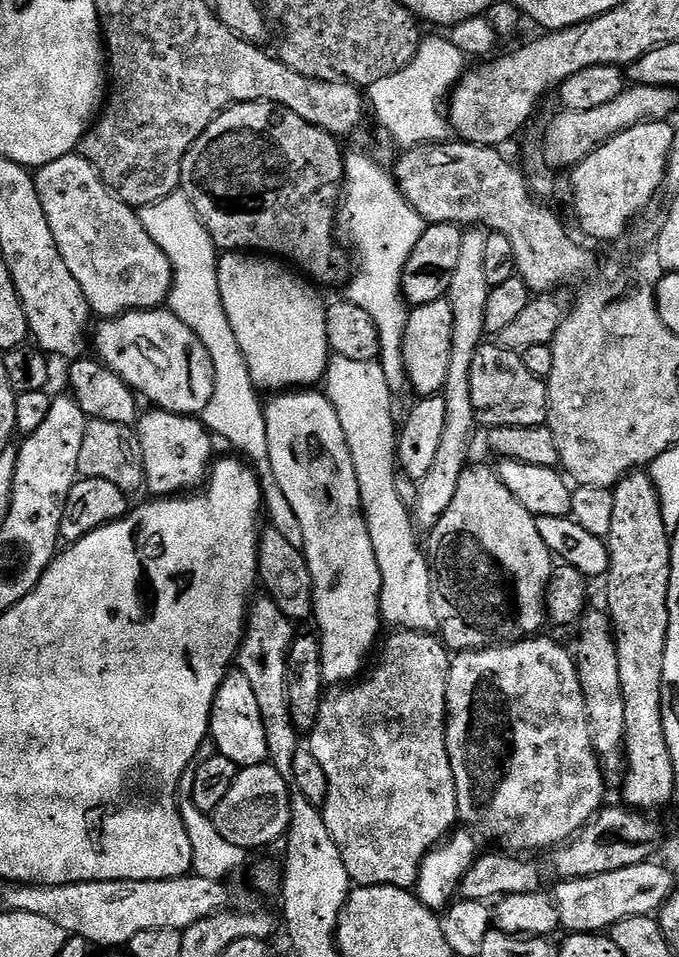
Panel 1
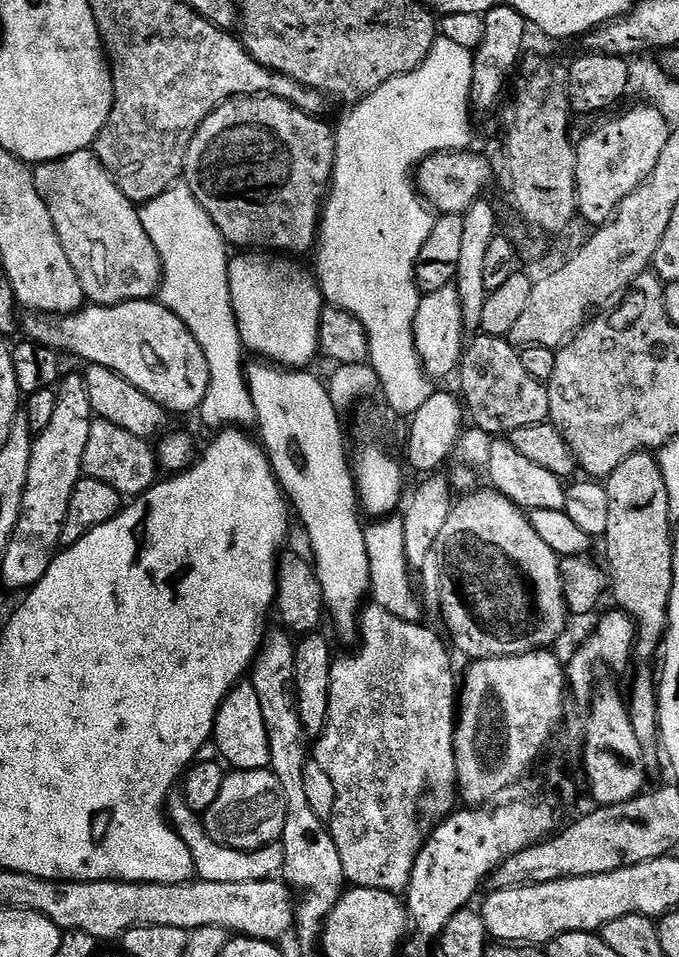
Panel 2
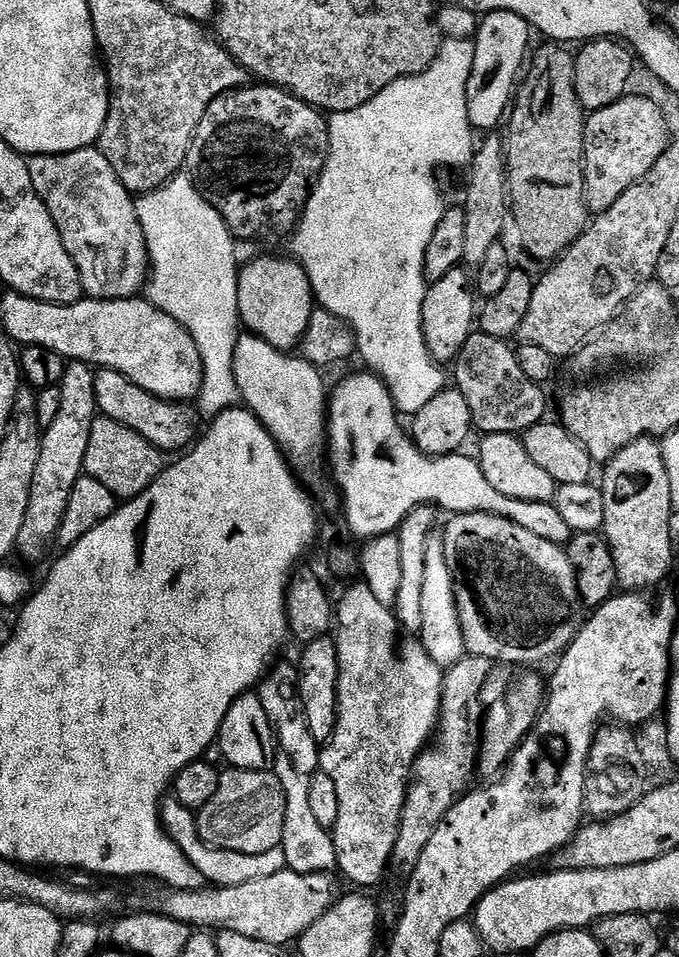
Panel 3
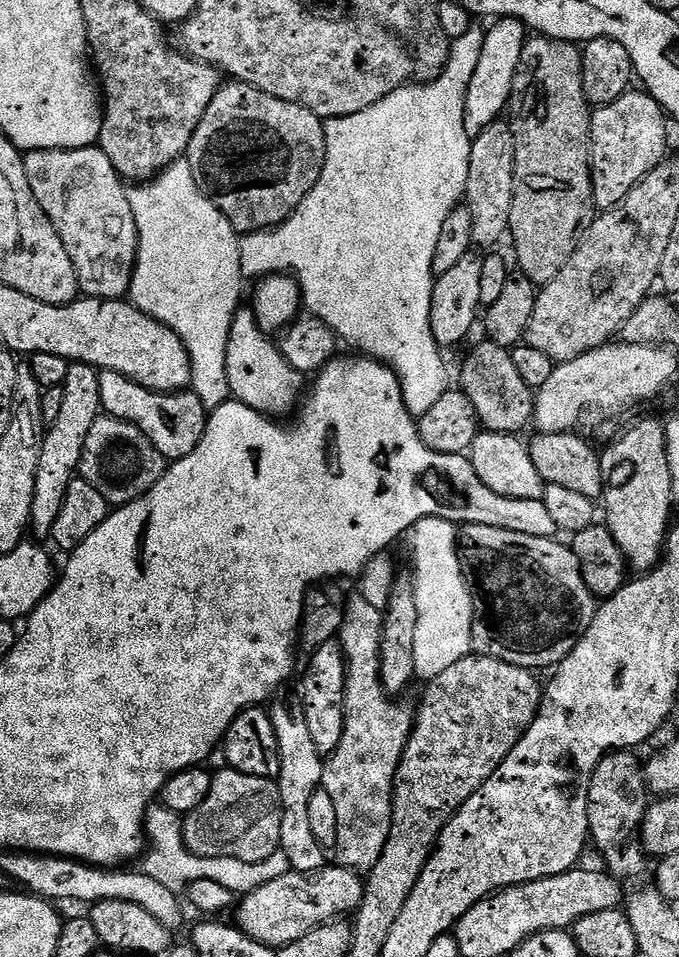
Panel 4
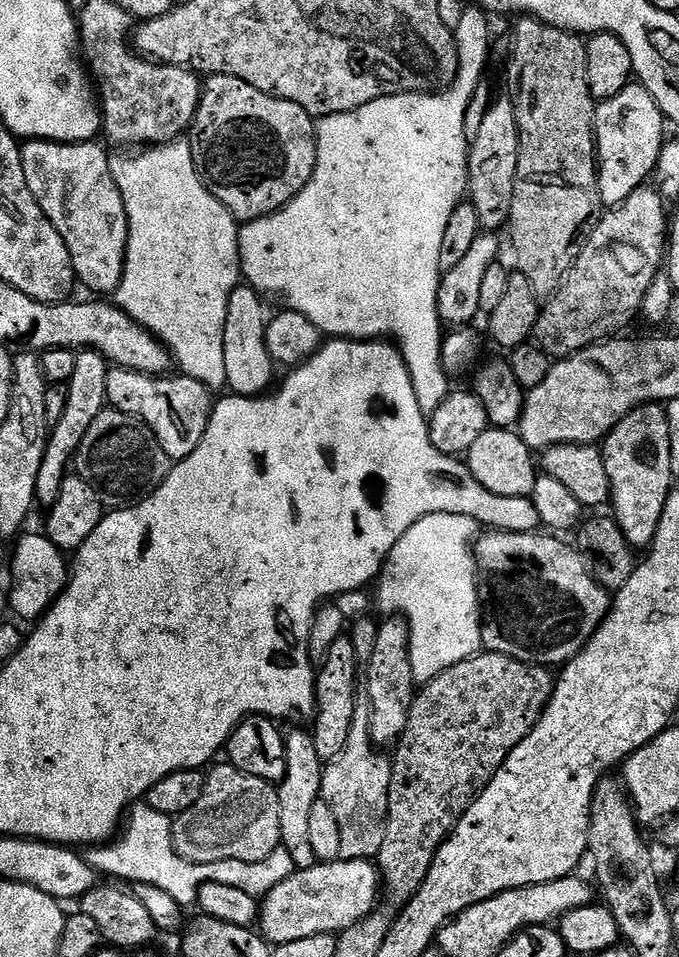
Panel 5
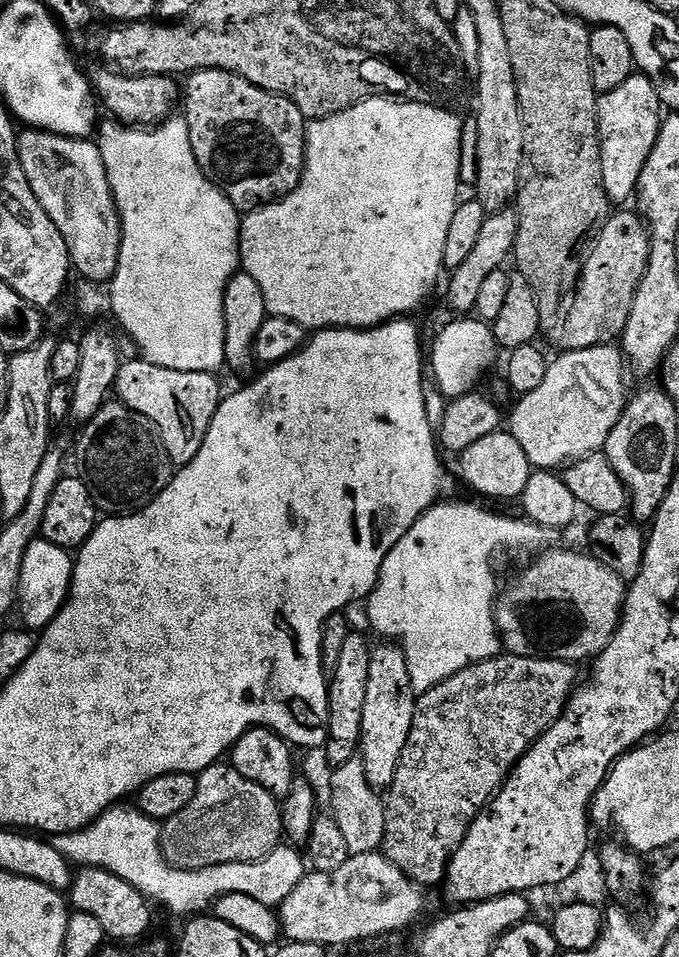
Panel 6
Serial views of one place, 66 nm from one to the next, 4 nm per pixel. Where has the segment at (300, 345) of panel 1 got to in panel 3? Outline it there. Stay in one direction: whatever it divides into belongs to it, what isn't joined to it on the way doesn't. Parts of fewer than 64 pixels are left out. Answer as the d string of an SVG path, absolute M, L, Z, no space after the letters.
M264 256L245 263L238 272L238 310L240 311L241 325L249 333L263 338L267 344L280 349L281 352L291 353L299 349L305 332L310 326L314 297L310 278L306 270L295 259L279 260L276 256Z

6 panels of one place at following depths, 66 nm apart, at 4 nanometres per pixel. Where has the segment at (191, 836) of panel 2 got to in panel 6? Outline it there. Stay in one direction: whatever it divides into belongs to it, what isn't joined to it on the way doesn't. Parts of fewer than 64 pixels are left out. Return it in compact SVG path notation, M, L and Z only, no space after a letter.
M121 802L112 805L90 826L77 832L51 837L53 848L65 856L69 864L80 868L101 868L137 888L153 905L165 904L183 918L207 913L222 896L250 894L270 909L275 909L302 882L306 860L296 846L278 846L264 860L234 862L205 868L176 868L168 863L160 845L161 825L139 807Z

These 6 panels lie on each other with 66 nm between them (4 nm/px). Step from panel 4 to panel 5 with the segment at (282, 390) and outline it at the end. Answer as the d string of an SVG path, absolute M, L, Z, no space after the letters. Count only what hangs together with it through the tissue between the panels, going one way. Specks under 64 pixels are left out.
M237 286L230 294L226 306L226 330L222 334L222 358L226 362L227 387L237 396L258 396L267 393L273 387L274 365L264 337L266 315L264 316L264 304L260 300L263 300L261 293L255 288Z

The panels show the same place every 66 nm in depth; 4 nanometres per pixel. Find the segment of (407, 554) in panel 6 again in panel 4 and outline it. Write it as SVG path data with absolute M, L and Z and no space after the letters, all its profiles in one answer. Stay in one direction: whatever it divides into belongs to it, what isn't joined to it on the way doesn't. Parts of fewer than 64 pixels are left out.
M426 516L417 522L410 533L412 539L412 572L414 598L418 602L418 631L414 633L414 666L421 681L432 680L446 666L454 666L472 652L472 589L464 581L464 567L460 565L458 551L458 528L449 520L437 516Z

